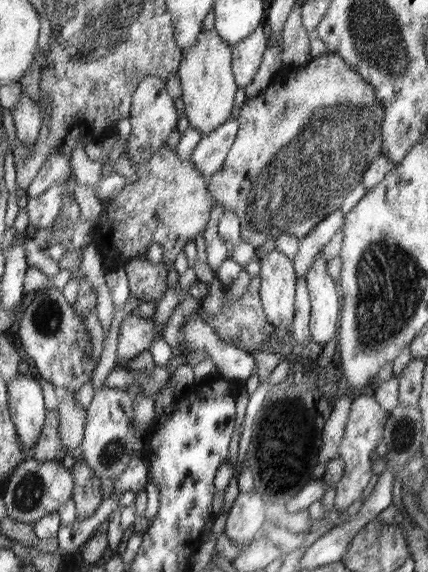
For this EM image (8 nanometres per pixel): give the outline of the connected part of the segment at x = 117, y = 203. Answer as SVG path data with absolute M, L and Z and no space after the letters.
M167 144L154 150L146 164L135 170L136 179L132 183L127 182L114 199L106 201L92 226L93 243L103 250L106 271L146 256L150 243L161 245L166 255L164 261L170 267L180 249L198 233L206 231L208 216L214 206L208 178L198 171L192 160L182 159L176 149L171 149Z

